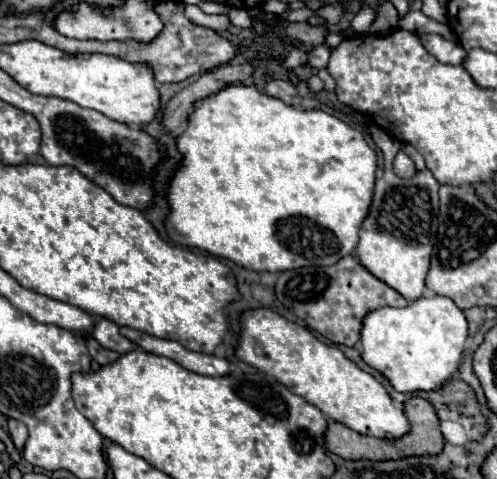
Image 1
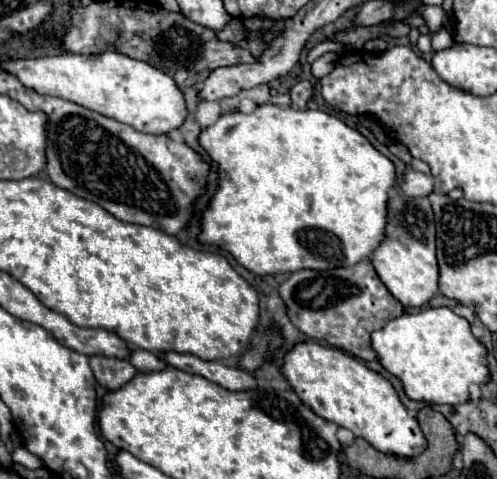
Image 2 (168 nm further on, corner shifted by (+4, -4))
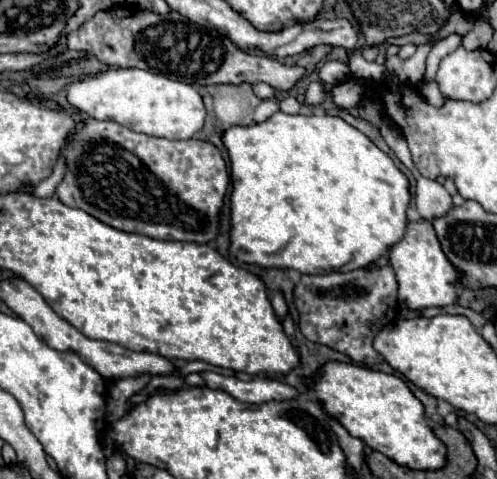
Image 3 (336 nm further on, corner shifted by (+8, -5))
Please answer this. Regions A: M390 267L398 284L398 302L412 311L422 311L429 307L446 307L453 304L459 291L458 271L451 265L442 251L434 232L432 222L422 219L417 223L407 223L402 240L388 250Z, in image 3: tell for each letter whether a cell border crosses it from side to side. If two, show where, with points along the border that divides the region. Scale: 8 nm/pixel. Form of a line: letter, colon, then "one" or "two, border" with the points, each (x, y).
A: one

